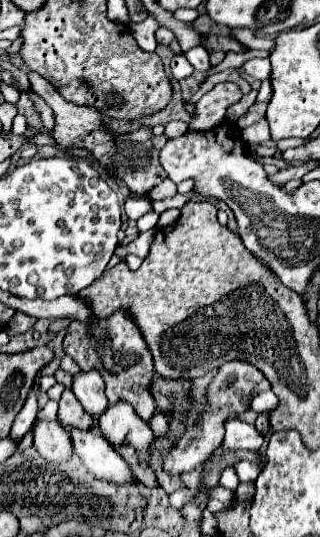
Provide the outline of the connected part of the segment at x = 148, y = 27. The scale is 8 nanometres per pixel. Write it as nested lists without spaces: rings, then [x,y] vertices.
[[[147,18],[147,20],[143,20],[141,24],[131,26],[137,44],[143,46],[145,52],[155,52],[155,46],[157,46],[157,42],[155,42],[155,32],[157,32],[157,28],[159,28],[159,26],[153,22],[153,18]]]

